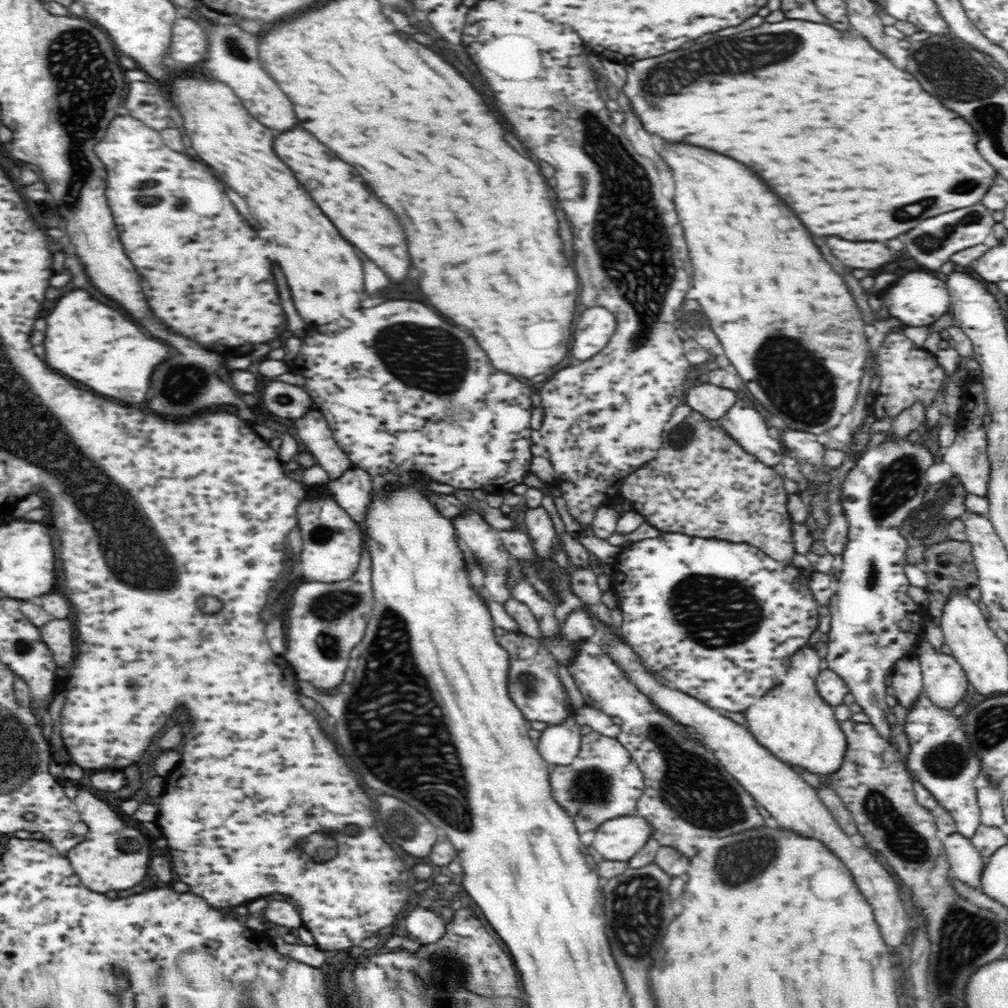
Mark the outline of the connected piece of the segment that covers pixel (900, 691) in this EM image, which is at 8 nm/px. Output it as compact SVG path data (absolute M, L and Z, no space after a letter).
M916 656L900 658L895 662L893 673L890 675L896 700L911 708L923 689L923 676L920 661Z

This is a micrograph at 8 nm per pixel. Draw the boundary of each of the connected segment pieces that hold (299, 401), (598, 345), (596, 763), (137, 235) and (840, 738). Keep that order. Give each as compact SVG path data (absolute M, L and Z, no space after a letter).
M272 382L264 392L264 404L270 412L288 418L300 420L312 408L313 400L308 398L309 393L300 386L286 384L284 382Z
M604 307L586 310L580 322L576 322L572 354L584 361L595 357L609 344L616 329L616 317L609 310Z
M596 731L583 735L580 752L570 765L553 765L551 768L552 796L568 815L575 820L579 834L598 829L604 822L624 815L638 815L637 800L644 794L644 777L629 750L618 740Z
M118 114L116 118L112 118L112 126L108 126L108 136L102 138L102 142L96 146L96 154L102 158L102 162L106 164L106 170L108 170L106 196L109 207L112 208L112 214L114 214L114 222L118 226L120 240L122 240L122 244L126 248L126 254L134 262L134 266L138 266L136 270L138 270L142 282L146 284L148 302L150 302L154 314L162 322L170 324L172 330L176 330L176 332L180 332L180 334L184 334L188 338L194 338L194 340L202 342L204 346L208 346L210 350L216 350L216 352L222 352L222 354L234 354L232 350L242 348L244 344L266 343L272 338L277 338L281 332L286 330L286 316L282 316L284 310L282 310L278 288L276 288L276 282L274 282L274 276L272 276L272 252L270 252L270 246L268 246L266 240L258 238L252 228L248 228L246 220L238 214L238 210L234 208L234 204L226 196L224 184L218 182L218 178L210 172L208 166L192 162L190 158L170 150L156 130L152 130L144 122L140 122L140 120L132 118L132 116L124 116L124 114Z
M806 643L792 657L788 674L785 674L781 683L768 690L764 698L748 706L746 718L752 736L756 736L756 740L780 760L798 762L816 774L832 774L842 766L847 742L833 707L822 700L816 688L820 666L820 654Z

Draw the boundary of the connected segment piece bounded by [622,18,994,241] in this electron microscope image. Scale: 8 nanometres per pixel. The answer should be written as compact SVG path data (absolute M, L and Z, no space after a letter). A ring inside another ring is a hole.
M784 18L782 22L764 22L758 28L750 28L728 36L716 34L712 38L694 38L694 46L684 46L684 50L672 50L656 58L632 62L624 68L628 78L622 85L622 92L629 100L631 111L648 134L668 138L668 142L676 142L676 138L688 138L688 142L700 142L700 146L708 146L708 150L732 154L732 158L740 158L740 162L748 162L748 166L760 170L760 174L764 174L764 182L768 182L768 186L772 186L772 190L776 190L776 194L780 194L780 198L784 198L784 202L792 206L796 216L804 222L804 226L808 226L808 230L814 236L840 236L857 241L890 240L902 232L908 232L924 218L980 202L980 198L992 184L994 168L990 168L990 164L976 152L976 134L972 132L972 128L960 116L946 110L936 98L926 94L912 74L898 70L870 44L857 33L843 32L830 24ZM768 60L770 68L752 70L752 64L764 64Z

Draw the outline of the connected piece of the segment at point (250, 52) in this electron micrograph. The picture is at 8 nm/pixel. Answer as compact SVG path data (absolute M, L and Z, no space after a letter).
M210 26L210 54L206 56L206 68L210 74L222 83L232 86L234 93L240 96L244 106L250 110L252 116L256 116L264 126L274 130L288 130L288 126L298 126L296 118L292 118L292 102L288 102L288 96L280 90L280 86L264 72L258 60L258 42L248 32L236 28L236 26Z

